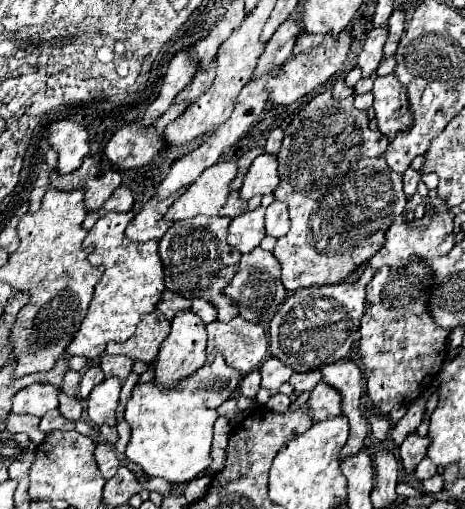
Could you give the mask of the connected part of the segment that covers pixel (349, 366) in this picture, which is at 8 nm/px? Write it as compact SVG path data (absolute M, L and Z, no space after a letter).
M339 359L337 363L329 363L327 367L323 367L323 381L331 383L343 395L343 415L349 419L351 425L349 439L341 453L341 461L343 461L347 455L357 453L365 445L365 437L369 433L367 419L363 417L361 411L363 373L353 361Z

